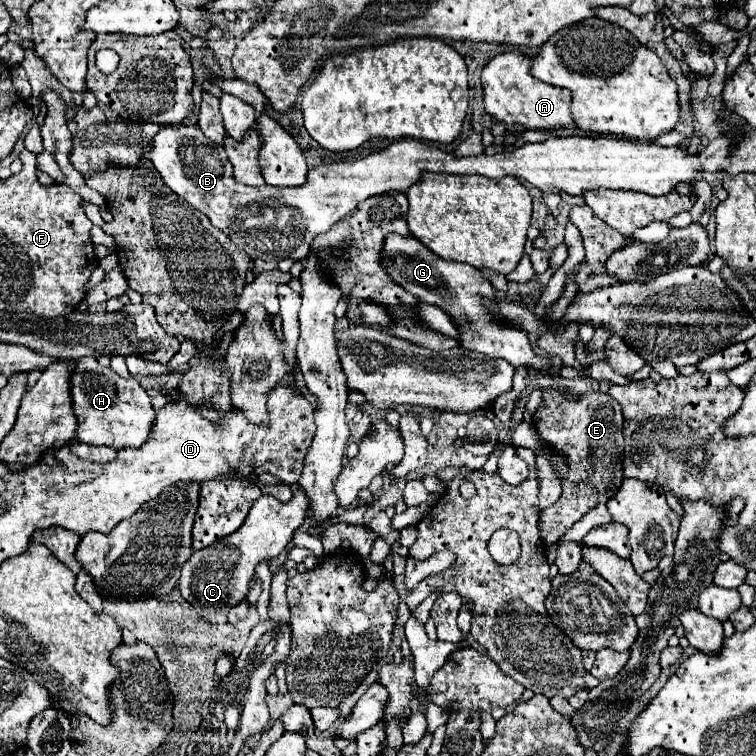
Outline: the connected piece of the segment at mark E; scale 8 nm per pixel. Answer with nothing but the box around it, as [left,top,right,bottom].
[533,389,623,545]

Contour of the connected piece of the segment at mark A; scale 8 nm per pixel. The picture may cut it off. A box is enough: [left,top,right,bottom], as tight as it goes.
[481,53,571,131]

